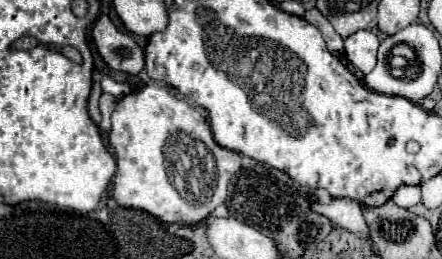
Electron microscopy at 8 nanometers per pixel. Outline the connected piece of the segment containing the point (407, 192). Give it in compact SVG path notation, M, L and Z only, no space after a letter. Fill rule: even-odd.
M402 186L402 188L398 188L398 192L394 194L394 198L392 198L398 206L404 206L404 208L410 208L410 206L416 206L416 204L421 203L421 191L418 186ZM412 196L418 196L418 200L414 200Z

